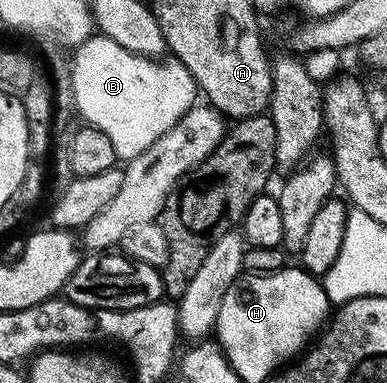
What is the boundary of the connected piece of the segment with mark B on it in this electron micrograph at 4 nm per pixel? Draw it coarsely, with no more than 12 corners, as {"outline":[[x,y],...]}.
{"outline":[[76,45],[76,111],[125,162],[199,96],[178,60]]}

